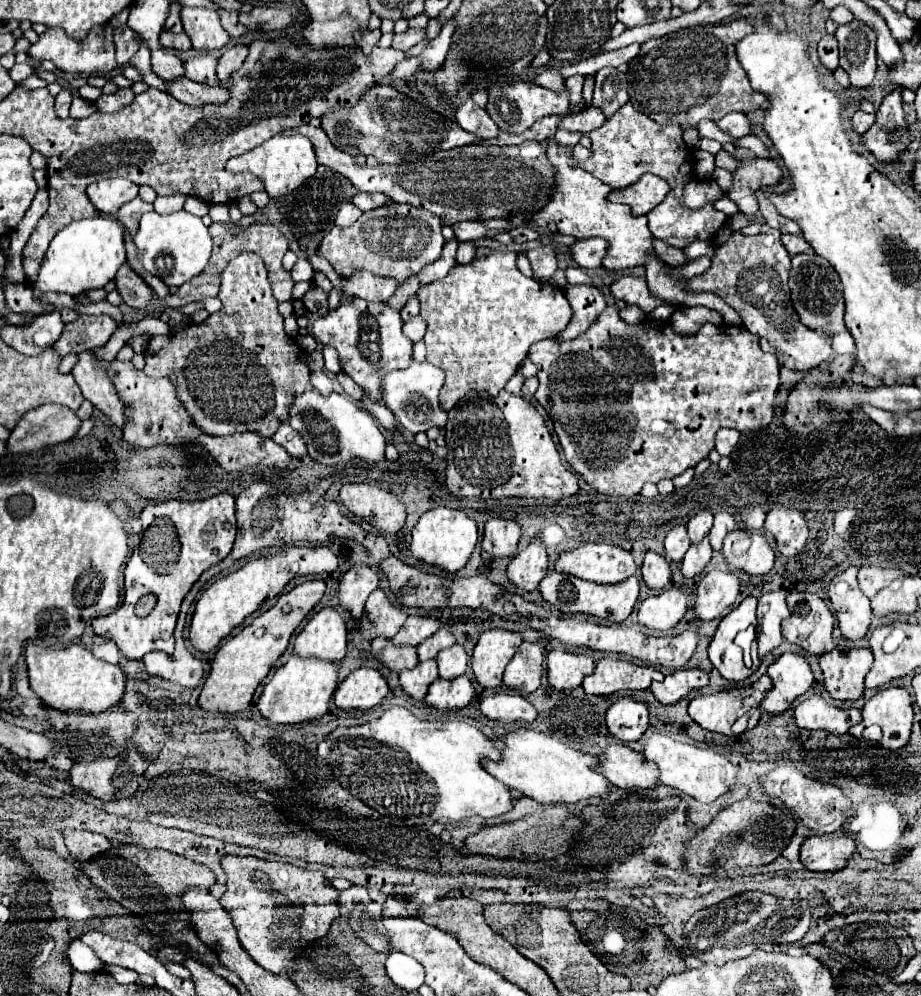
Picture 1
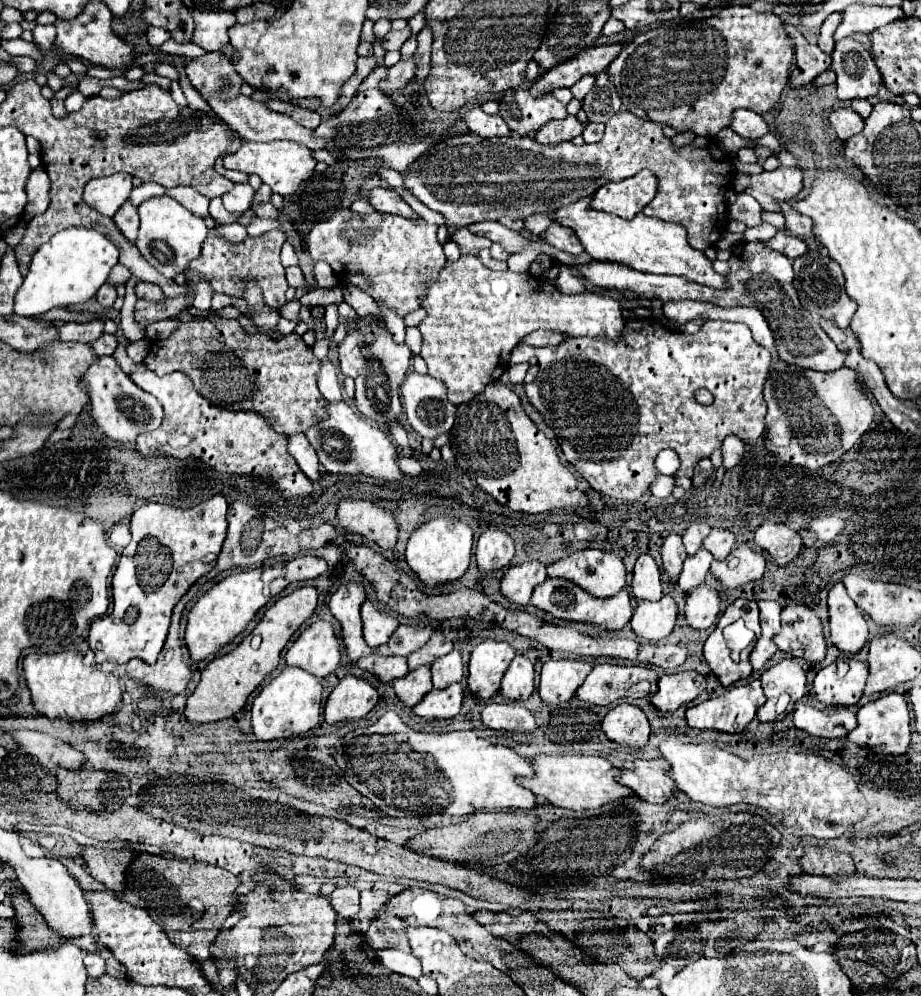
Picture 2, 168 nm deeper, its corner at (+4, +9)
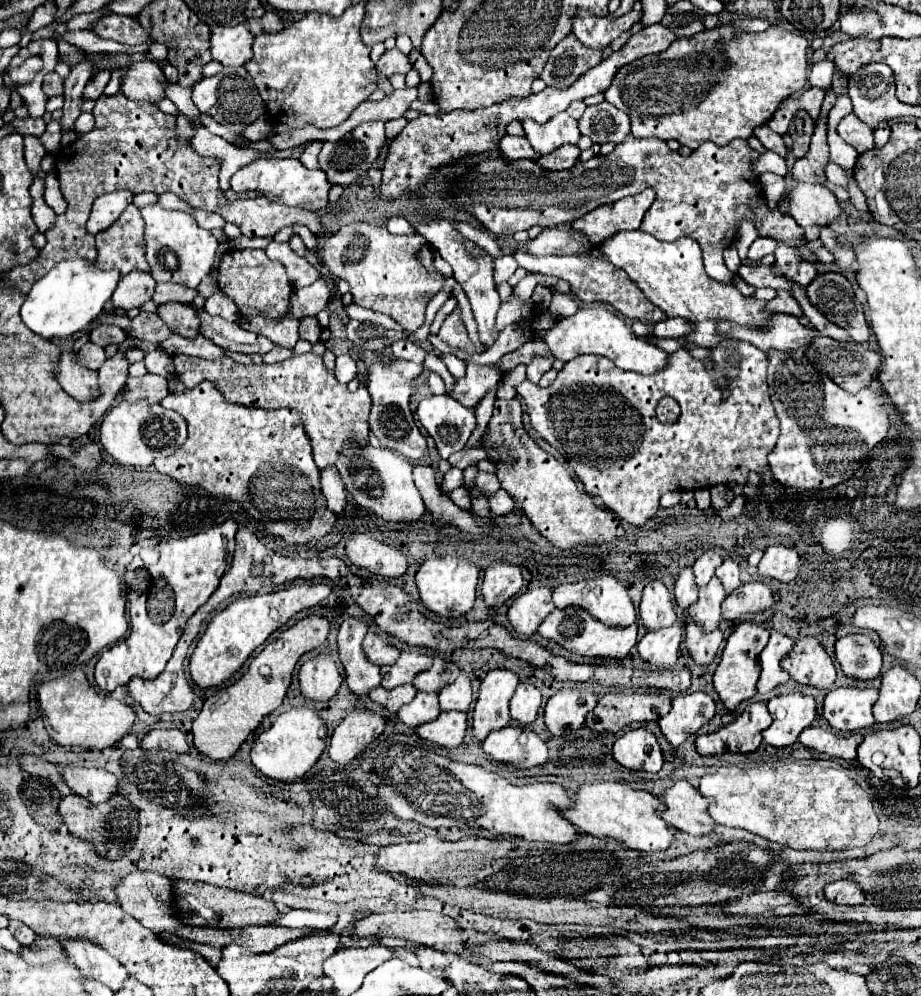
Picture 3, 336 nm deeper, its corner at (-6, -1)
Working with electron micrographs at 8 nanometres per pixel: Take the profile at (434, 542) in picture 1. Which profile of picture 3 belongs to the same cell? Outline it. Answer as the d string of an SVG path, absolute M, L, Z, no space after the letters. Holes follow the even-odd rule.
M442 555L426 559L418 573L416 573L416 585L420 591L422 603L434 611L440 617L460 617L466 611L472 609L474 597L476 597L476 585L478 585L480 569L474 561L458 557L458 555Z

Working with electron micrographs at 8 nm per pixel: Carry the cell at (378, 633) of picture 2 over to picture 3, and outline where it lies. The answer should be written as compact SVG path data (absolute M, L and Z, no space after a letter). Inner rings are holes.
M372 631L364 639L364 651L366 657L378 665L392 665L400 655L400 649L390 645L384 633L372 633Z

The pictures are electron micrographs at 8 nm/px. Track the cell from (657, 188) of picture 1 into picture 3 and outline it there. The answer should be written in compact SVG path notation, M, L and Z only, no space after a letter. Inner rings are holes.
M648 187L638 195L624 197L616 203L602 205L598 209L586 213L578 221L574 221L572 227L582 229L586 233L586 237L590 239L590 243L594 243L594 247L596 247L602 239L606 239L606 235L614 235L614 231L640 229L644 213L652 205L654 197L656 197L656 191L652 187Z

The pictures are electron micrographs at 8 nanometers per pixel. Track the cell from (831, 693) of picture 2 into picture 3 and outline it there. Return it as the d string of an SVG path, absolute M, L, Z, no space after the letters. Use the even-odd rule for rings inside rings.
M838 687L824 697L824 717L838 731L860 731L874 723L872 705L878 689Z

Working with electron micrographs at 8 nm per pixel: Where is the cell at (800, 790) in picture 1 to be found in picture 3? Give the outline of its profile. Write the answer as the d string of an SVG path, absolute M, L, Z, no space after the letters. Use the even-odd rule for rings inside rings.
M722 765L712 775L702 775L698 791L712 797L710 817L728 827L742 827L790 849L844 851L864 847L878 831L868 793L844 771L822 765L784 767L738 767Z

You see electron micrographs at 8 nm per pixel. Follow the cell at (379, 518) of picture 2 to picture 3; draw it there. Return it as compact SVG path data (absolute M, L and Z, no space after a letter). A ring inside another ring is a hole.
M352 533L346 543L346 555L352 565L382 577L400 577L406 573L406 555L394 545L384 545L370 533Z

